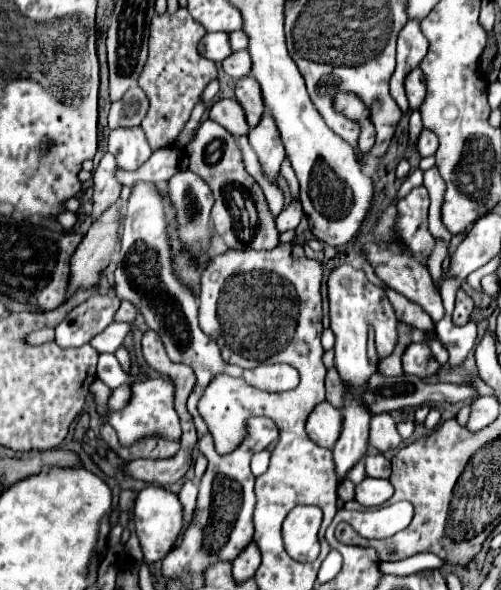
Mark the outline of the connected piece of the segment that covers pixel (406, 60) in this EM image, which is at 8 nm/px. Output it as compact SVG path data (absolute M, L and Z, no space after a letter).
M410 19L404 29L398 35L398 59L396 59L396 71L390 79L390 93L402 113L408 113L408 99L404 95L404 79L406 75L420 65L428 51L428 39L420 31L420 21Z

